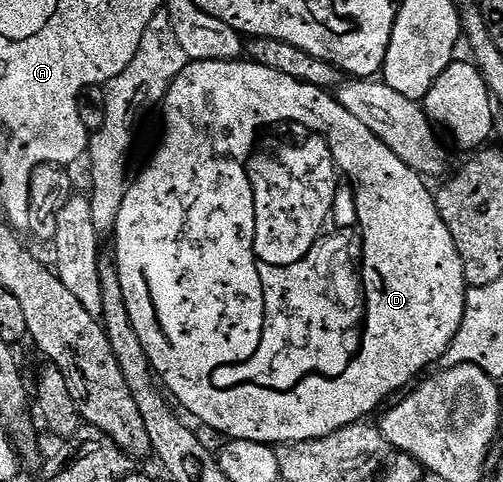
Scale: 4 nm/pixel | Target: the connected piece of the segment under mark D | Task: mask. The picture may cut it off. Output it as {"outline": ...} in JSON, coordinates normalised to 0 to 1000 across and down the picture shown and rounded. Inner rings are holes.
{"outline":[[[491,120],[386,124],[372,133],[362,154],[354,154],[354,162],[346,162],[346,170],[334,180],[322,210],[324,224],[326,284],[318,290],[318,309],[304,320],[302,334],[280,353],[278,367],[272,373],[268,367],[256,380],[250,411],[243,411],[243,436],[235,436],[235,461],[227,483],[227,529],[235,573],[241,577],[235,602],[241,612],[247,610],[245,645],[258,651],[258,668],[266,685],[274,685],[274,701],[298,743],[304,774],[360,849],[366,844],[378,861],[392,863],[398,880],[417,884],[427,896],[465,913],[495,913],[543,925],[590,921],[602,913],[648,909],[648,900],[664,900],[664,892],[718,878],[726,867],[738,865],[732,861],[777,813],[803,803],[809,807],[841,763],[865,757],[881,743],[895,710],[903,710],[911,693],[911,676],[918,676],[922,649],[926,591],[918,535],[911,535],[911,510],[903,510],[903,494],[895,494],[895,477],[887,477],[887,461],[879,461],[871,444],[861,392],[851,392],[843,384],[849,382],[845,367],[807,344],[807,336],[799,336],[799,328],[791,328],[791,320],[783,320],[775,303],[767,303],[742,274],[728,270],[728,261],[720,261],[720,253],[712,253],[712,245],[704,245],[704,237],[696,237],[688,220],[668,210],[658,189],[577,162],[577,154],[553,154],[553,145],[537,145],[537,137],[509,133]],[[557,255],[598,257],[600,263],[614,266],[614,276],[646,284],[670,351],[682,363],[684,357],[692,363],[690,380],[708,400],[710,467],[716,498],[724,504],[724,604],[720,581],[708,564],[670,560],[660,573],[628,564],[628,548],[644,548],[644,539],[662,539],[670,552],[684,548],[682,521],[652,523],[652,515],[644,515],[644,531],[608,527],[598,541],[584,544],[583,550],[557,552],[557,564],[565,564],[565,573],[604,573],[604,598],[612,598],[612,606],[620,598],[620,606],[628,606],[624,614],[612,614],[608,602],[581,602],[581,610],[557,610],[569,598],[569,589],[561,593],[565,573],[533,573],[533,550],[525,533],[517,531],[515,515],[507,510],[509,459],[493,444],[505,427],[505,398],[493,398],[497,369],[485,373],[485,363],[493,357],[477,351],[477,332],[493,315],[493,299],[507,299],[501,293],[501,266],[521,261],[531,268],[539,257]],[[636,639],[652,647],[652,680],[660,680],[660,730],[644,730],[644,739],[636,739]]]}

